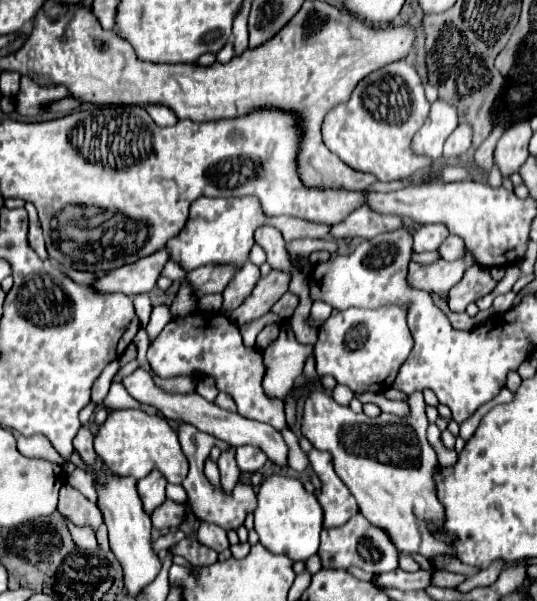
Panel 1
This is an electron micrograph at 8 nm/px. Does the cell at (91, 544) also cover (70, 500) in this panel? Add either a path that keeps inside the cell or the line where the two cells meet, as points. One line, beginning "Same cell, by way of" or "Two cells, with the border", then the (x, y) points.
Two cells, with the border (65, 519), (71, 520), (72, 524), (75, 524), (76, 526), (91, 526), (92, 530), (95, 533)

